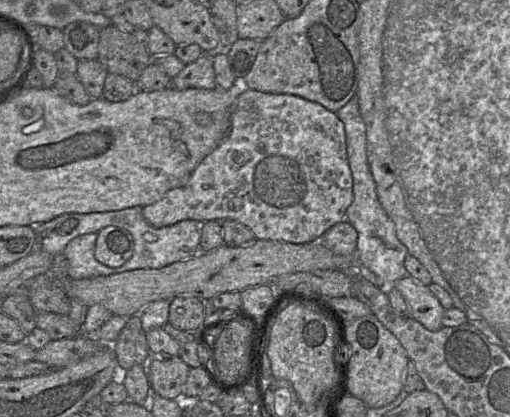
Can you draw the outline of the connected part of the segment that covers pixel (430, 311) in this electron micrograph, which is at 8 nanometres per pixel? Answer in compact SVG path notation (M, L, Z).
M407 275L397 280L393 286L406 301L411 318L420 322L430 331L438 331L442 328L442 317L445 309L427 285Z

